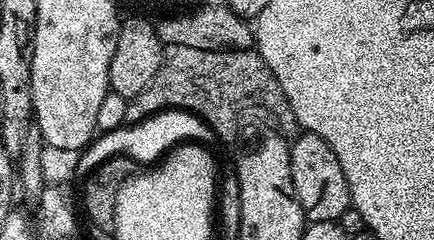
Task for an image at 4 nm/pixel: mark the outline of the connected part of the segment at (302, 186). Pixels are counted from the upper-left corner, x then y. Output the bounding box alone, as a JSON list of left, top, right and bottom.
[287,131,352,224]

